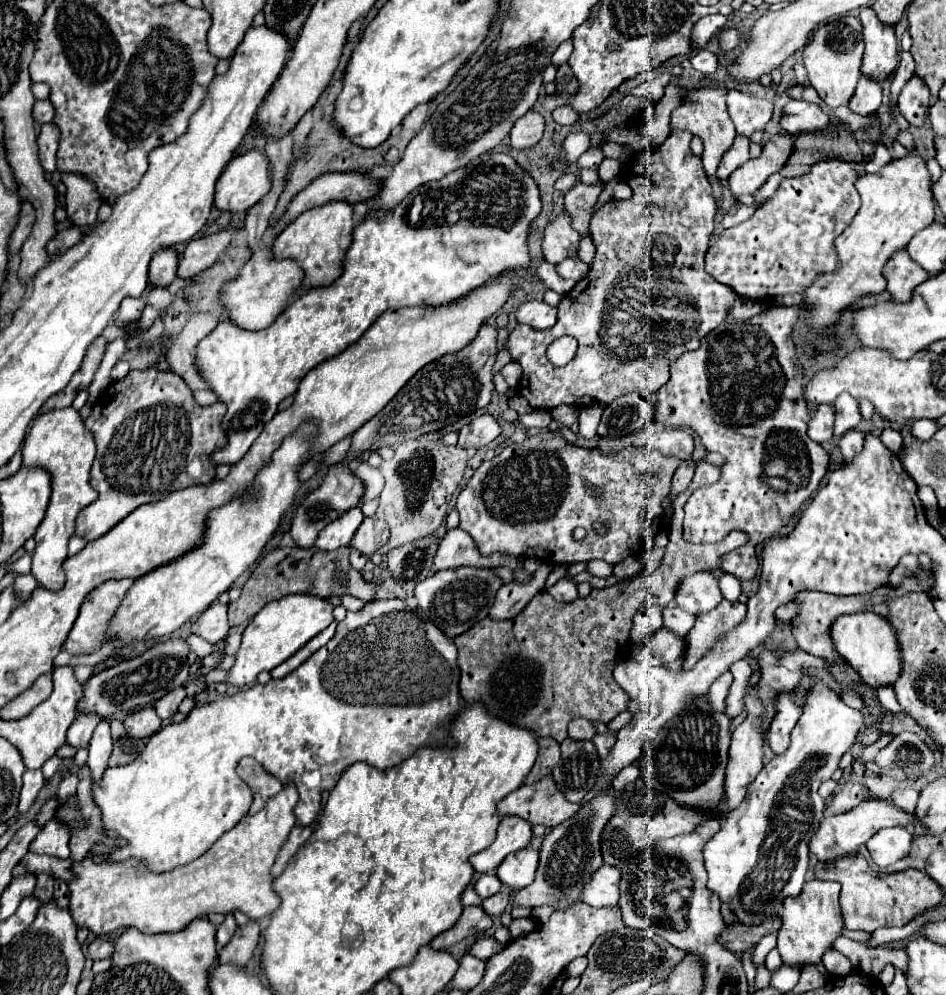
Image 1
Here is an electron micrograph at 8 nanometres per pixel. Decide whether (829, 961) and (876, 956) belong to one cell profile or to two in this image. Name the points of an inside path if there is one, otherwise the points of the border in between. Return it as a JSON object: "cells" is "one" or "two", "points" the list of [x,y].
{"cells":"two","points":[[834,950],[840,951],[841,953],[843,953],[843,955],[845,955],[845,957],[848,957],[852,961],[854,970]]}

